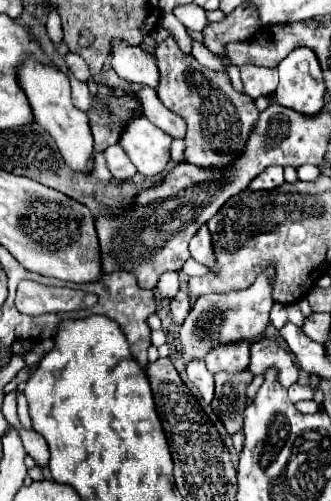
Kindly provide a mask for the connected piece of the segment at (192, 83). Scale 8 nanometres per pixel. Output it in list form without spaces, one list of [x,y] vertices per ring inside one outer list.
[[[170,34],[164,42],[156,44],[154,50],[160,66],[160,84],[156,94],[162,104],[174,114],[182,116],[188,126],[184,136],[184,162],[204,170],[224,170],[240,158],[248,136],[256,128],[260,112],[250,96],[234,90],[226,72],[214,72],[200,66],[192,54],[180,52],[176,40],[172,38],[174,36]]]

